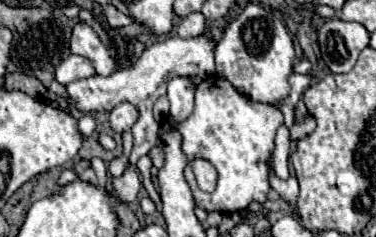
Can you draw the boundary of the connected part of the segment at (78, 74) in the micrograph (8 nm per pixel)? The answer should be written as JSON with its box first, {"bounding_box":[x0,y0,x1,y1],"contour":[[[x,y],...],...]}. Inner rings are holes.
{"bounding_box":[55,55,95,85],"contour":[[[71,55],[69,59],[61,61],[61,65],[57,67],[55,73],[57,73],[57,81],[61,85],[67,85],[71,81],[91,77],[95,71],[91,69],[91,61],[87,61],[85,57],[79,57],[79,55]]]}

